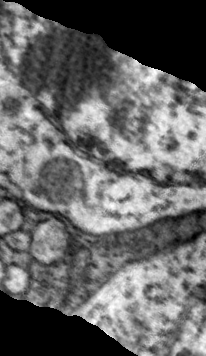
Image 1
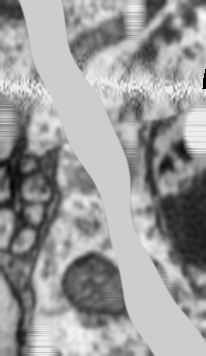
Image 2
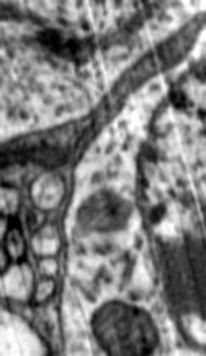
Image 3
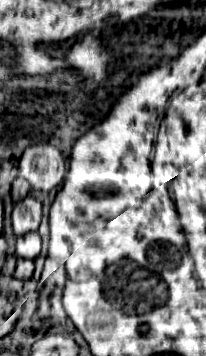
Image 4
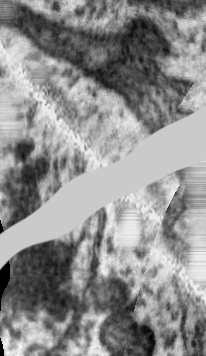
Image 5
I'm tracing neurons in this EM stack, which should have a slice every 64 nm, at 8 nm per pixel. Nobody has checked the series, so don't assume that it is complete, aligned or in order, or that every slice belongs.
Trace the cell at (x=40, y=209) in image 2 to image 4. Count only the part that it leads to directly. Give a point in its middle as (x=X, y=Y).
(x=29, y=246)

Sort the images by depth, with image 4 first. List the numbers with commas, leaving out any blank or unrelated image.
4, 5, 1, 3, 2

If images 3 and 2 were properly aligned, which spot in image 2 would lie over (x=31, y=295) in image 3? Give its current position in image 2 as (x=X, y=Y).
(x=7, y=250)

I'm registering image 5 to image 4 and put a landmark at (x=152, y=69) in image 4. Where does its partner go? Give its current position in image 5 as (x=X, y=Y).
(x=84, y=73)

